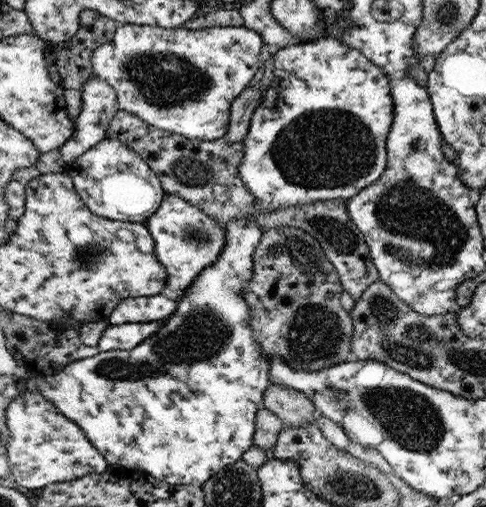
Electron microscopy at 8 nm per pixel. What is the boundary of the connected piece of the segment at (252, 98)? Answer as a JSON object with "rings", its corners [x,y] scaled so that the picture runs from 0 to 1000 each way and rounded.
{"rings":[[[525,162],[508,170],[488,189],[473,207],[471,254],[461,268],[469,284],[500,280],[500,272],[510,264],[510,250],[523,215],[533,207],[537,193],[535,166]]]}

